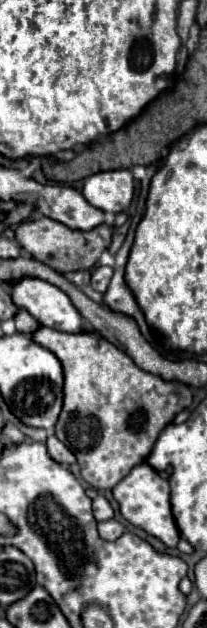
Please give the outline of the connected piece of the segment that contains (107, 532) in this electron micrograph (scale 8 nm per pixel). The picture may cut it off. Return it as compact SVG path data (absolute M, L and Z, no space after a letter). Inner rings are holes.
M106 520L98 524L98 534L102 540L116 540L124 534L124 526L116 520Z

